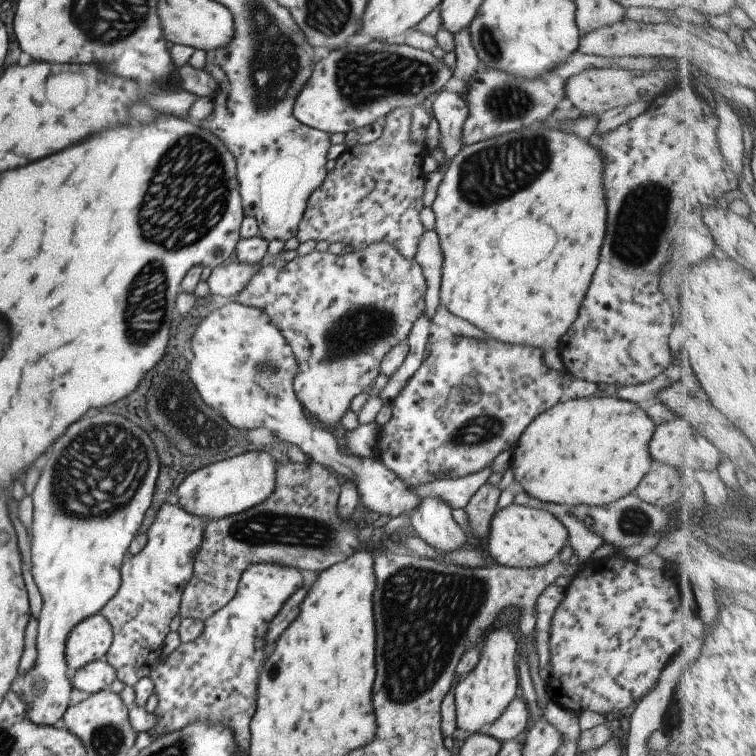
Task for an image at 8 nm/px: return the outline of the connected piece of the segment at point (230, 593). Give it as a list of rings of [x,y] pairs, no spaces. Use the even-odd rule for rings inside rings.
[[[312,459],[304,463],[290,462],[290,460],[278,462],[276,464],[276,490],[268,500],[244,512],[220,520],[207,521],[202,544],[194,558],[192,576],[187,581],[181,598],[179,615],[204,622],[222,610],[236,596],[238,581],[250,564],[283,564],[298,570],[320,572],[346,560],[358,550],[368,550],[373,556],[385,553],[388,546],[384,540],[380,539],[380,534],[377,532],[380,526],[375,530],[362,529],[359,522],[353,519],[340,522],[337,503],[338,490],[326,490],[326,480],[338,480],[335,471]]]

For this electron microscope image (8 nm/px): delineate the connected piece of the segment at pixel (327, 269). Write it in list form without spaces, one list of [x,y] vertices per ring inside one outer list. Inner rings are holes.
[[[378,242],[378,244],[372,244],[372,246],[364,248],[364,250],[343,251],[341,254],[336,255],[328,250],[316,250],[305,256],[298,255],[290,262],[281,260],[279,256],[271,258],[268,262],[264,262],[264,266],[252,276],[252,280],[246,284],[246,288],[233,299],[236,299],[240,304],[252,306],[252,308],[262,308],[262,312],[270,318],[270,322],[288,340],[288,344],[290,344],[292,352],[296,356],[296,374],[292,378],[292,384],[294,384],[298,400],[302,403],[304,410],[308,410],[314,418],[323,424],[325,429],[328,429],[333,428],[350,411],[350,404],[355,396],[364,392],[363,390],[366,390],[370,384],[374,384],[376,377],[379,375],[378,366],[380,366],[384,356],[394,346],[407,340],[414,322],[418,320],[418,316],[424,311],[424,296],[426,296],[426,279],[424,279],[424,273],[417,261],[402,256],[402,253],[398,252],[398,249],[393,244]]]

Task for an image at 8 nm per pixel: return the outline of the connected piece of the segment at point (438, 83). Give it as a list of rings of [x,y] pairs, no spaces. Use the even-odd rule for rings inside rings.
[[[371,41],[362,46],[346,46],[330,52],[326,58],[313,66],[308,84],[298,94],[294,102],[294,116],[302,124],[312,129],[318,129],[329,135],[335,132],[348,132],[360,126],[374,124],[384,118],[394,108],[412,110],[422,105],[426,98],[433,98],[444,84],[452,78],[452,72],[441,59],[436,58],[431,51],[420,50],[410,45],[388,45],[382,41]]]

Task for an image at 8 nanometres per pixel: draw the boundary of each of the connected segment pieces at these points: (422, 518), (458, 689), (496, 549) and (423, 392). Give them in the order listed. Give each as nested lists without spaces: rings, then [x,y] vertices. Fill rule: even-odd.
[[[425,498],[420,502],[420,506],[416,510],[412,510],[411,524],[415,530],[416,537],[422,538],[426,544],[430,544],[432,548],[440,550],[442,556],[446,552],[454,552],[460,550],[466,543],[466,535],[464,530],[454,521],[452,517],[452,508],[440,500],[440,498]]]
[[[491,629],[479,645],[478,664],[461,681],[457,680],[454,684],[458,728],[472,733],[486,732],[489,725],[502,716],[510,702],[516,698],[519,682],[516,665],[519,646],[509,631]]]
[[[512,503],[494,514],[488,531],[488,552],[496,564],[503,567],[536,568],[559,555],[568,541],[564,523],[547,511],[532,505]]]
[[[466,336],[438,342],[430,348],[420,368],[406,380],[402,392],[391,401],[392,417],[380,427],[374,450],[375,458],[394,472],[409,488],[434,480],[456,480],[476,474],[492,464],[504,450],[514,450],[518,438],[534,416],[542,414],[558,402],[597,396],[601,387],[582,380],[568,370],[554,370],[546,366],[544,352],[530,346],[510,346],[502,342],[482,342]]]

